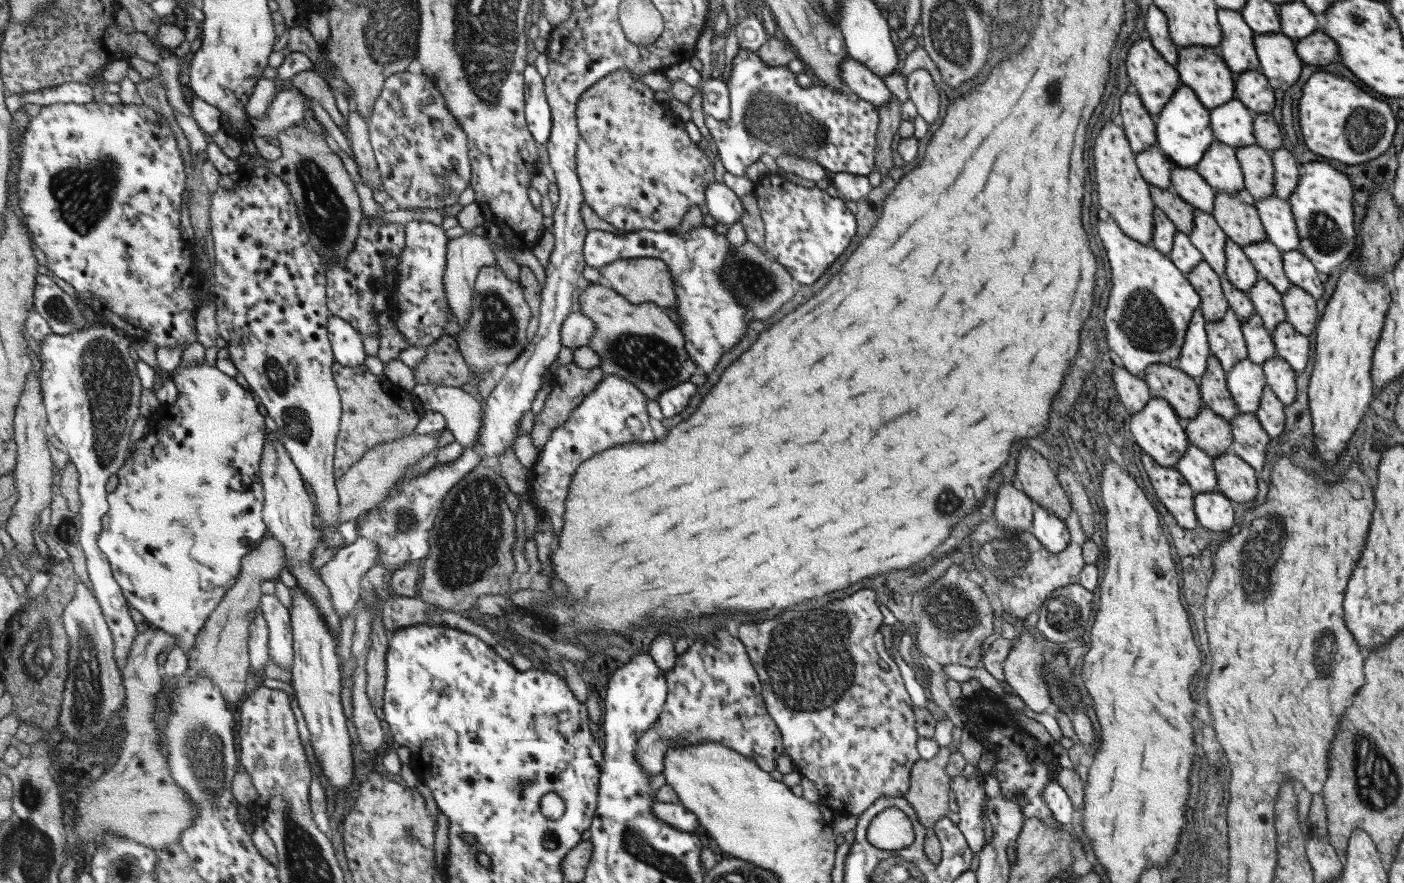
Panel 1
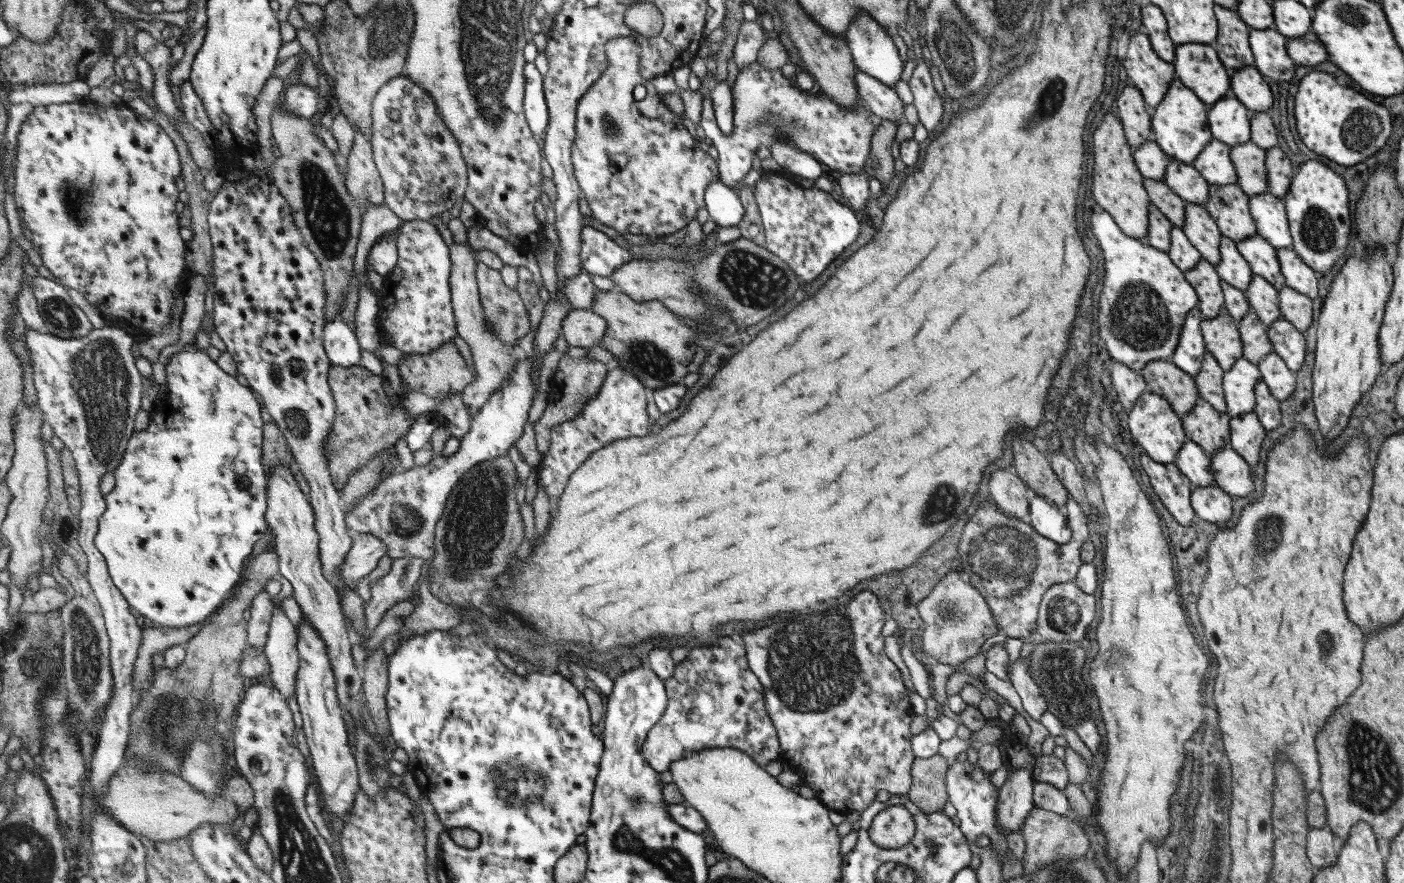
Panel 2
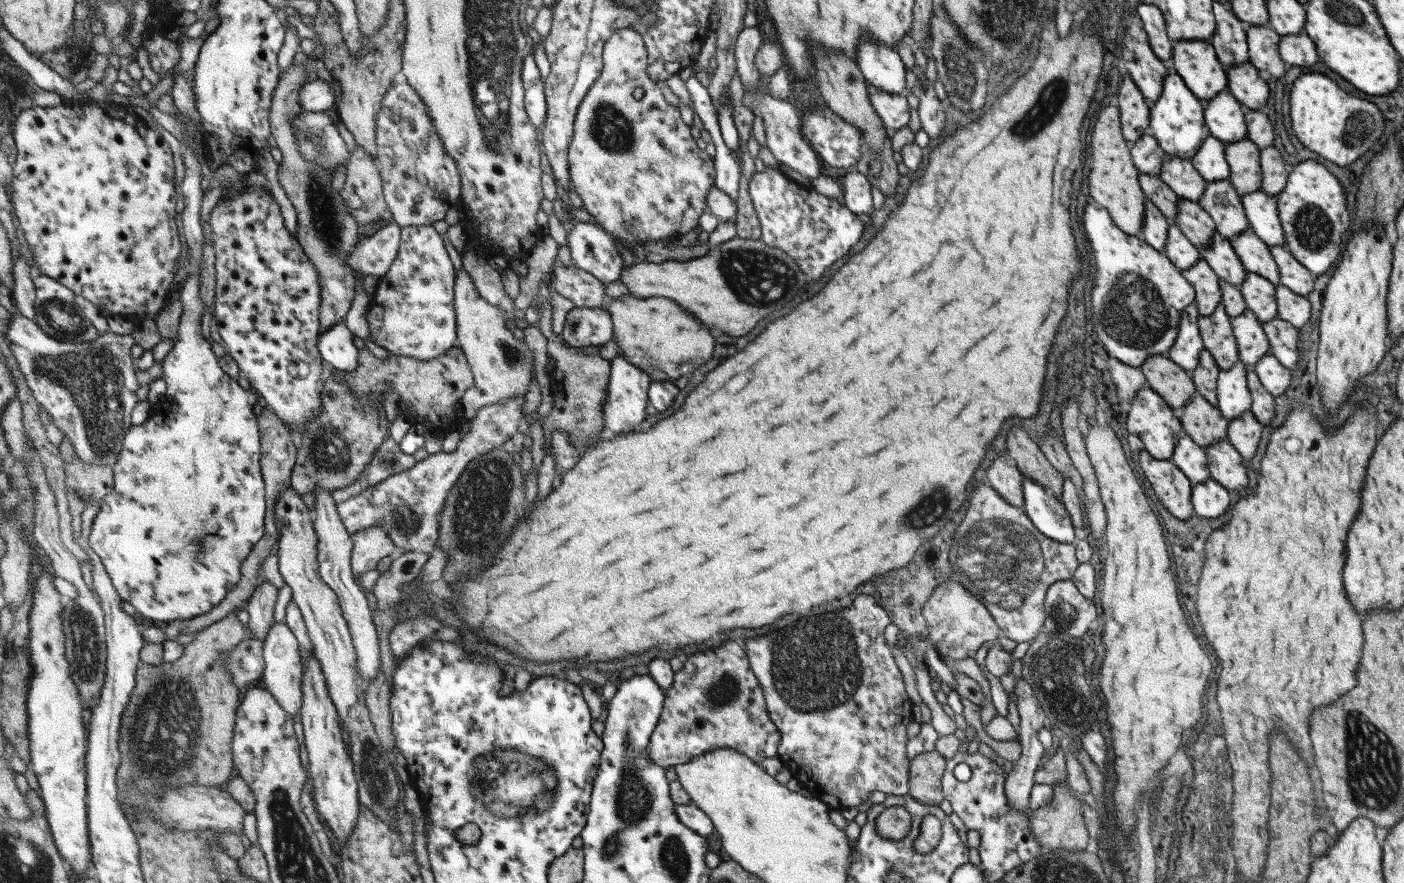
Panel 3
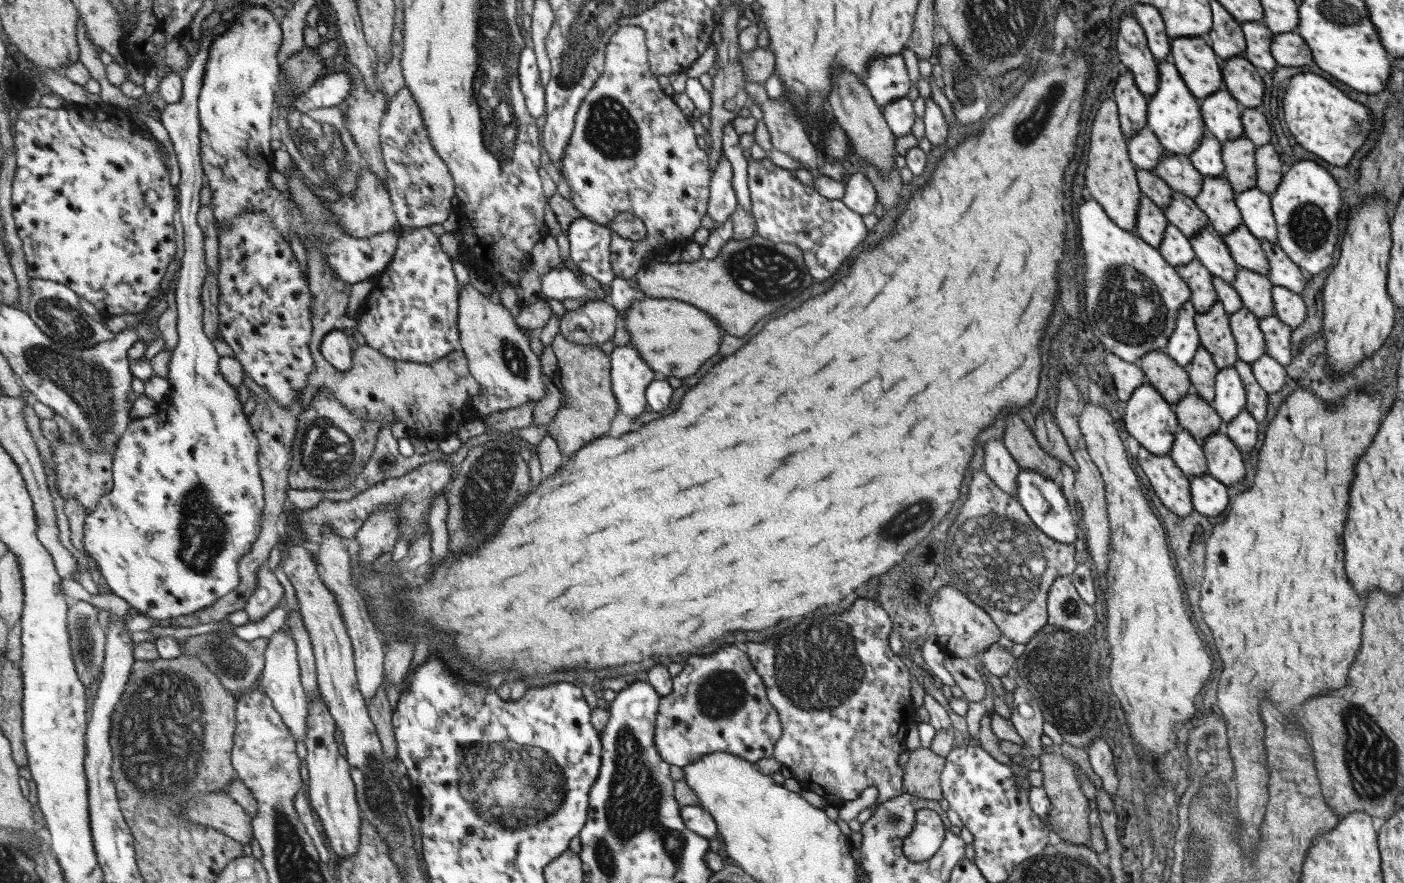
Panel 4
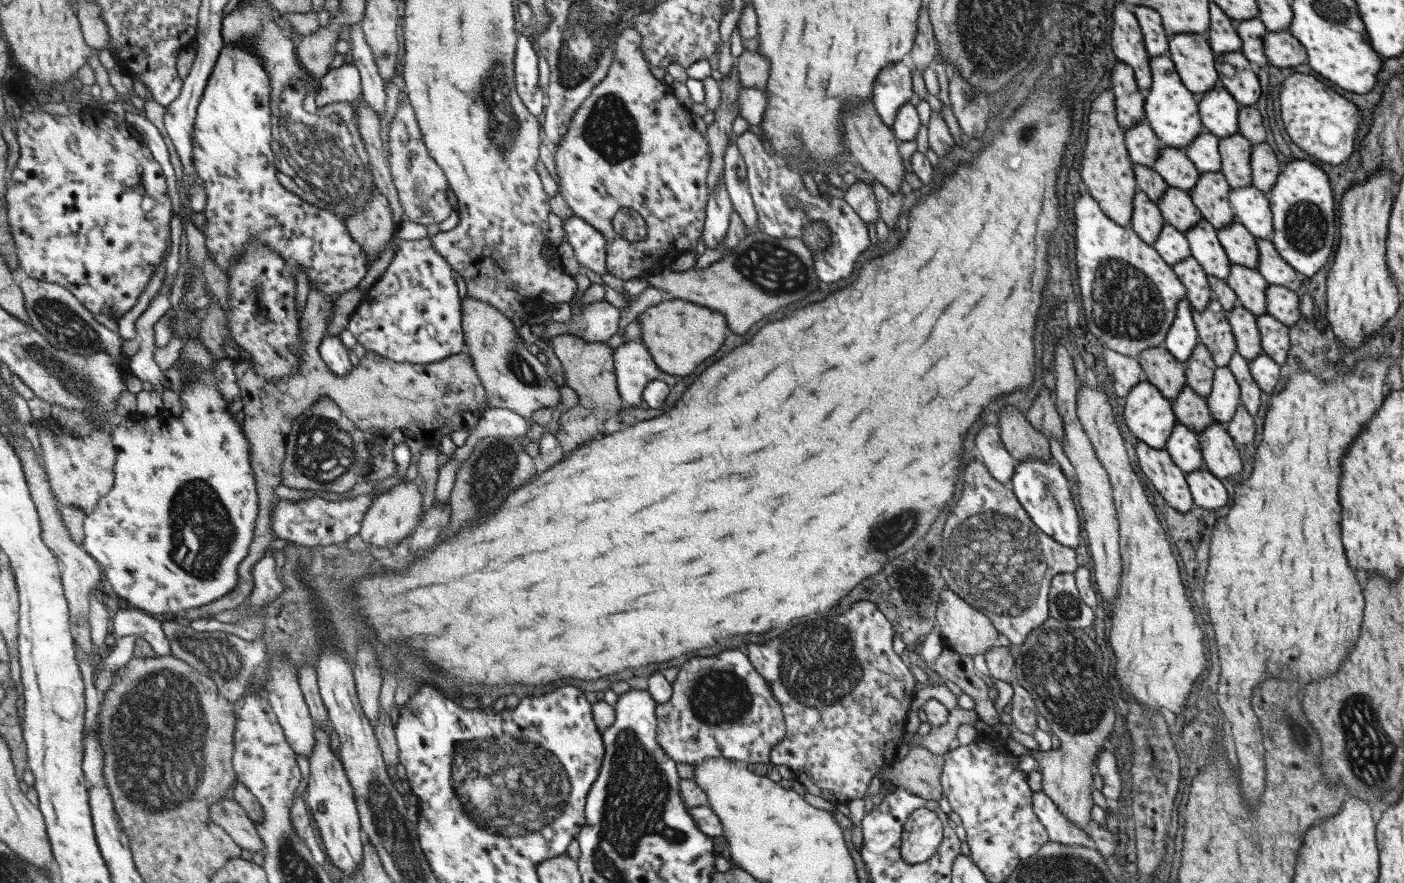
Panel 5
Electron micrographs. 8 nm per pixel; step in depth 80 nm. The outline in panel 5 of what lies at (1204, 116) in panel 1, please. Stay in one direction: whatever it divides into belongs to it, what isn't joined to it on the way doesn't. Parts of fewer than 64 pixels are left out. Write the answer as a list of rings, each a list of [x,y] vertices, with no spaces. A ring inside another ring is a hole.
[[[1167,53],[1149,57],[1149,70],[1152,83],[1144,91],[1143,121],[1149,125],[1153,134],[1164,146],[1184,150],[1203,131],[1198,115],[1197,97],[1192,91],[1185,88]]]

